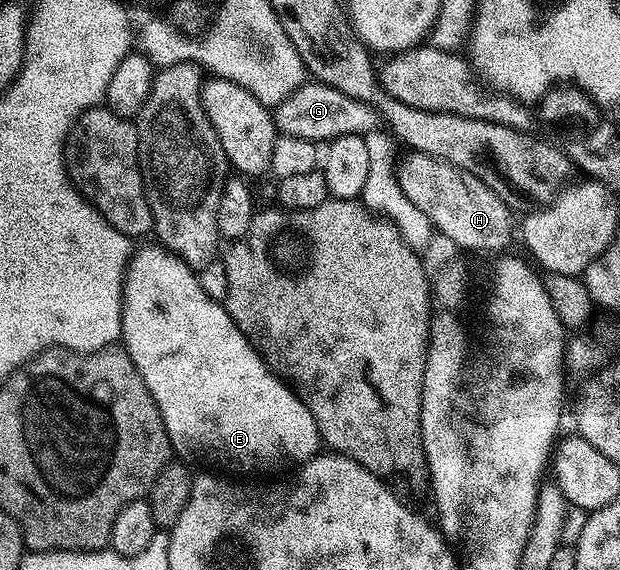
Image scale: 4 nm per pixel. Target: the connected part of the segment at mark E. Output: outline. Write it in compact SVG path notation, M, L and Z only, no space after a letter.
M150 242L146 248L141 248L132 253L129 264L125 267L125 285L123 286L123 298L121 299L121 340L125 353L135 362L147 390L151 390L151 398L155 398L155 406L163 418L163 426L169 435L169 442L174 453L190 452L201 460L210 460L213 464L222 464L225 468L238 468L241 472L257 472L260 468L285 468L288 464L300 466L322 451L323 441L319 430L315 426L315 418L311 418L311 410L303 406L293 389L285 381L279 379L266 365L252 342L244 336L235 326L235 322L229 316L222 301L207 296L198 280L198 273L183 262L173 252Z

